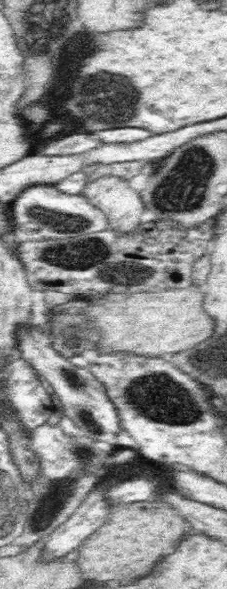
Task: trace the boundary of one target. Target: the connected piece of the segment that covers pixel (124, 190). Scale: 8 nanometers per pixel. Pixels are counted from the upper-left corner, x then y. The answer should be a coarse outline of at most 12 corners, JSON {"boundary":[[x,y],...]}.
{"boundary":[[129,179],[88,180],[80,195],[111,220],[112,229],[139,225],[141,196]]}

